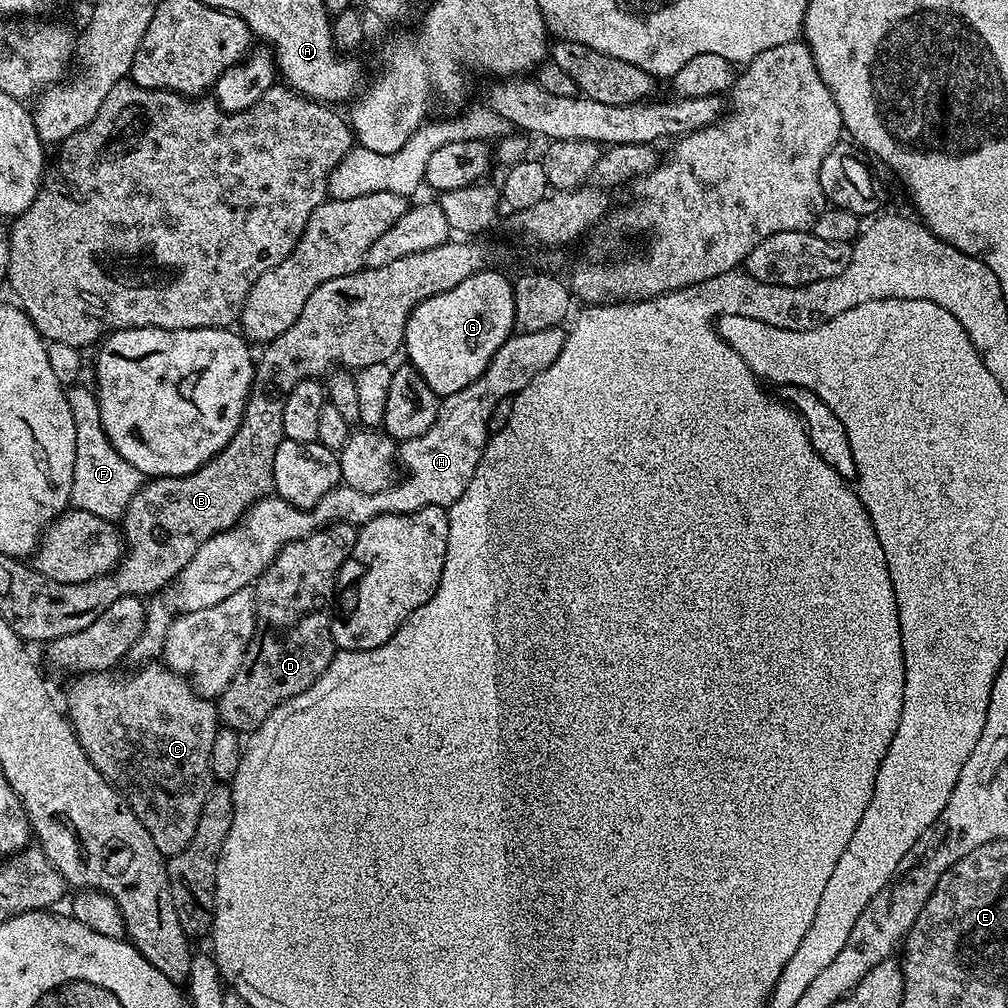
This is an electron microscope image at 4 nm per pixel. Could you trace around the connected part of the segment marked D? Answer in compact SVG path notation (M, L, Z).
M317 530L311 532L305 540L286 545L260 575L254 585L256 632L242 658L238 674L234 674L230 686L226 686L226 690L222 690L215 701L218 720L223 727L231 728L239 734L250 734L258 730L279 704L286 703L314 686L316 679L330 666L338 651L332 637L332 617L338 595L340 568L349 551L346 540L344 544L336 530Z

